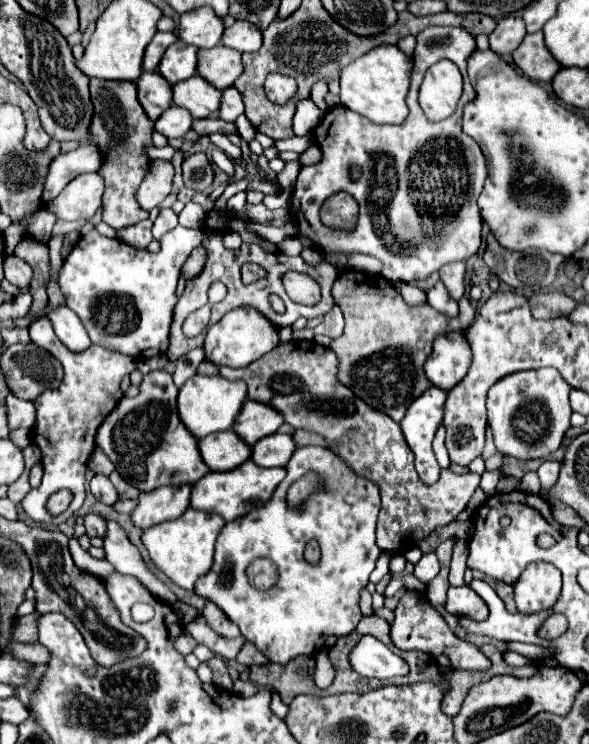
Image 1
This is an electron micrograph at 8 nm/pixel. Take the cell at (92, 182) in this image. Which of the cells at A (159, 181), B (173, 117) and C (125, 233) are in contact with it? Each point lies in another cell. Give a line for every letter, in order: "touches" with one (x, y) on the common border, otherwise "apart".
A: apart
B: apart
C: apart

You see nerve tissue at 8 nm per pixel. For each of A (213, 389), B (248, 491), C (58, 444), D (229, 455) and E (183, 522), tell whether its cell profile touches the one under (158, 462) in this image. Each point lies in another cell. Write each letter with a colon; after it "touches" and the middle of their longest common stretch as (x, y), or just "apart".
A: touches (180, 418)
B: touches (200, 478)
C: touches (104, 420)
D: touches (201, 457)
E: apart

